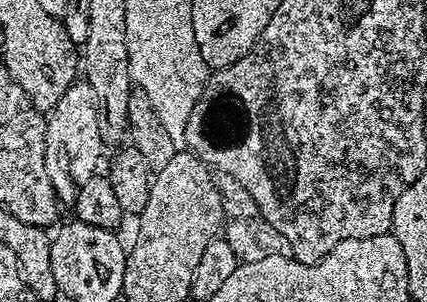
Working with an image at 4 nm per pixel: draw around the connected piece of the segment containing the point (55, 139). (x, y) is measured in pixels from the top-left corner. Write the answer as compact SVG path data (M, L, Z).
M76 80L49 112L45 132L47 171L60 199L74 199L76 189L83 186L85 180L96 177L98 170L95 169L103 154L103 138L105 127L101 121L97 92L93 92L86 80Z

